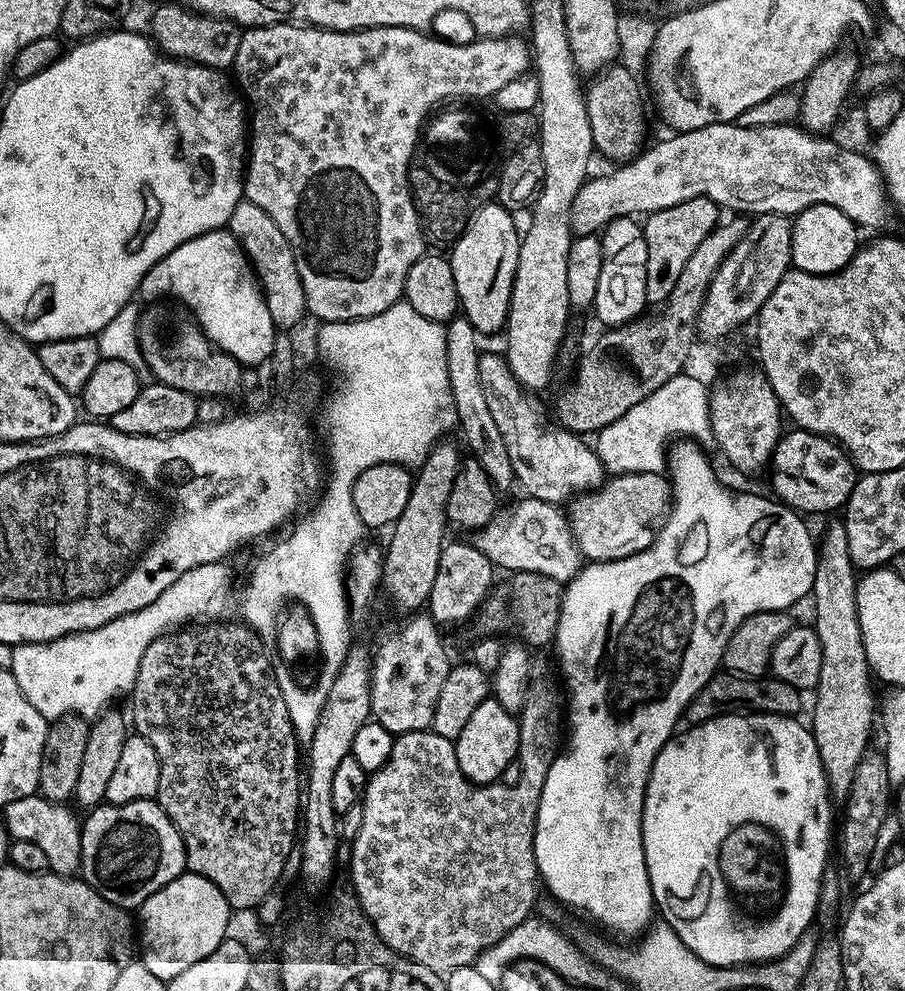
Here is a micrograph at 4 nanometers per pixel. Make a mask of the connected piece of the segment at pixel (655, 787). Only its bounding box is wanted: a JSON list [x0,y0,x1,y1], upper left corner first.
[642,712,834,968]

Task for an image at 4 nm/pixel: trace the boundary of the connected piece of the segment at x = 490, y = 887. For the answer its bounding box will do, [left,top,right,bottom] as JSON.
[351,662,566,974]

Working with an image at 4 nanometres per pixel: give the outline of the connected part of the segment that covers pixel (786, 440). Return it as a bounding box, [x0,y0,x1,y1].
[770,430,858,514]

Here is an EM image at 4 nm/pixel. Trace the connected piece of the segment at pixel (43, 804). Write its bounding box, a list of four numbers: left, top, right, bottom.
[2,794,81,877]

